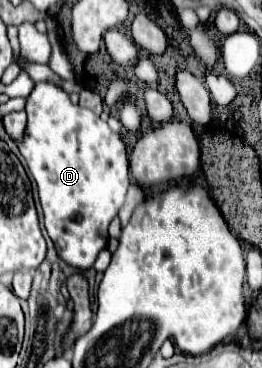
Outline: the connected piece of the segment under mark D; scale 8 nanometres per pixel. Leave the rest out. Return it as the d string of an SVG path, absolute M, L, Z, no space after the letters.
M40 82L28 96L26 104L28 124L20 142L16 142L20 154L24 156L30 174L38 184L38 196L44 212L44 226L52 238L60 260L70 264L76 270L92 268L98 252L108 244L108 226L124 204L126 190L130 186L128 174L128 152L126 144L118 134L114 134L108 124L88 108L72 104L68 94L50 84Z

